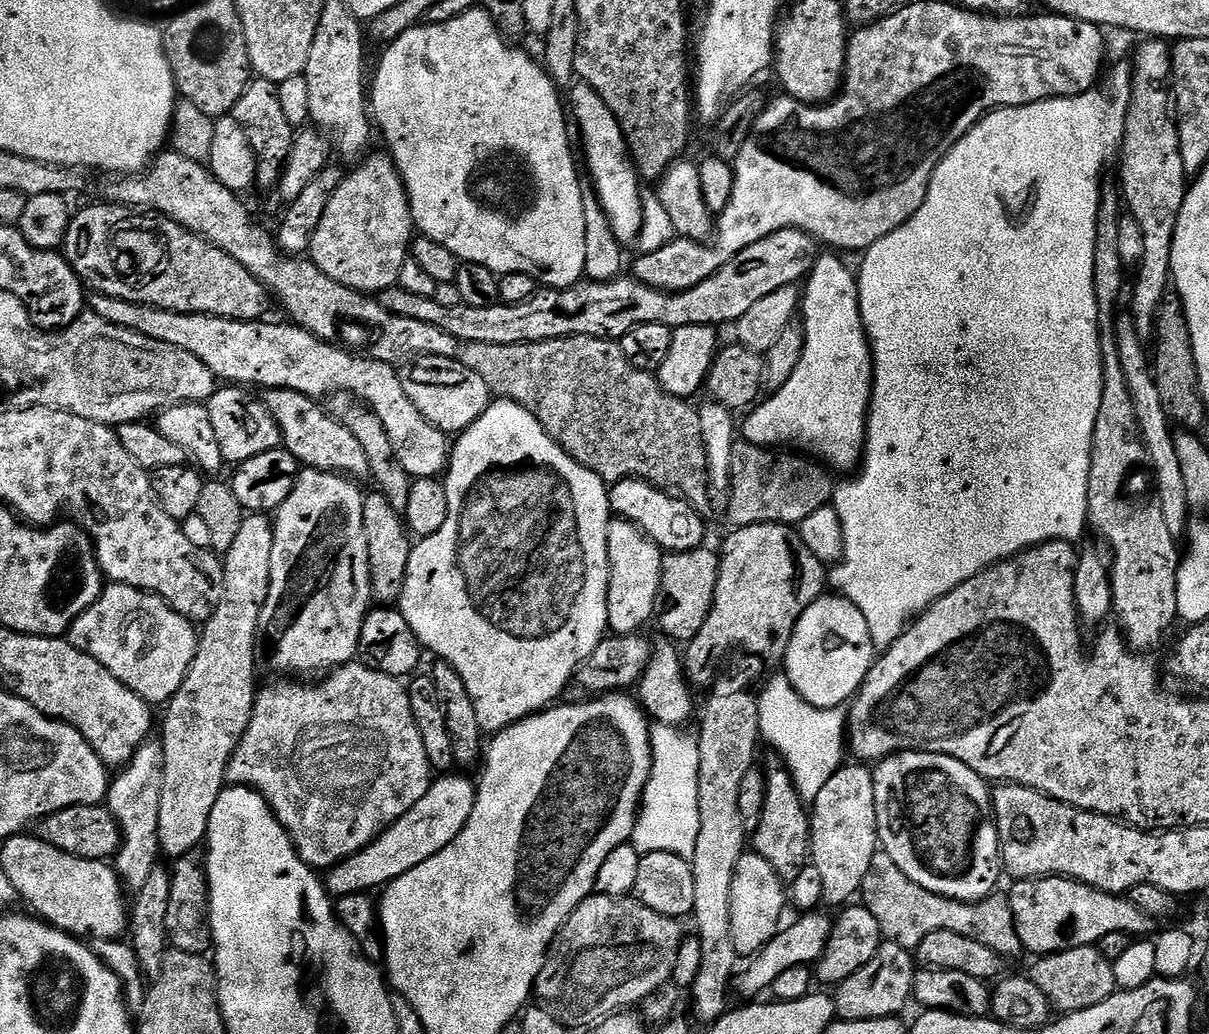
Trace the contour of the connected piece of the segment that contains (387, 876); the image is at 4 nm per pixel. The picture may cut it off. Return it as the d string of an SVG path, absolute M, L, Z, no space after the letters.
M444 774L433 779L432 785L422 794L422 802L414 806L398 822L384 829L359 853L346 857L340 864L327 869L326 887L333 897L349 896L359 892L371 893L372 888L383 889L392 880L398 879L406 870L422 866L426 858L434 858L466 826L474 810L477 785L464 776Z

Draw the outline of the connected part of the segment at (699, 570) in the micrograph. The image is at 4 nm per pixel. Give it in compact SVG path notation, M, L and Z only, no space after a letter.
M708 546L685 552L669 552L664 556L655 615L658 620L660 616L660 628L664 631L661 633L665 637L676 642L687 642L696 637L698 630L702 630L702 622L706 622L714 602L719 569L719 555L715 551L712 553Z

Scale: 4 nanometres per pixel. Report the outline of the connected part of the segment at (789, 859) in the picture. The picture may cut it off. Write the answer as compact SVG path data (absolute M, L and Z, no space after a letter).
M773 758L764 772L766 782L766 806L760 815L760 825L750 836L751 847L780 875L780 879L790 882L810 860L811 826L810 812L806 801L792 780L791 774L779 759Z

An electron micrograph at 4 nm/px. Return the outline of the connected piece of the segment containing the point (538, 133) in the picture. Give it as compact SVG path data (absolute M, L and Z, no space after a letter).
M480 6L474 7L468 12L463 12L458 18L454 18L445 24L425 23L423 26L417 26L406 30L406 34L402 34L394 43L387 45L384 57L380 60L380 65L376 68L376 77L370 80L370 112L374 117L375 123L378 125L378 132L384 135L384 140L388 143L387 151L392 157L392 161L396 163L396 169L400 172L400 177L404 180L404 188L408 192L408 201L412 207L412 222L418 229L419 235L429 236L434 242L442 242L442 246L446 246L446 250L450 250L465 264L477 264L478 266L486 266L491 272L500 276L506 274L530 274L544 288L568 288L571 284L581 283L584 276L584 267L586 266L586 210L584 209L585 189L580 189L580 176L576 173L576 160L572 157L572 148L568 145L568 124L570 128L570 120L566 115L566 104L560 101L562 96L561 89L556 87L555 82L548 76L547 71L539 59L531 60L524 52L519 52L496 27L495 21Z

